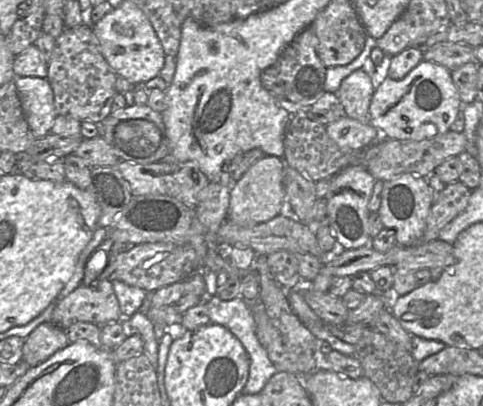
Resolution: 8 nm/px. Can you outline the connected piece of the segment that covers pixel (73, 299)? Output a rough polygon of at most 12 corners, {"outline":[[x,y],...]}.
{"outline":[[109,279],[81,284],[54,308],[51,323],[121,322]]}

